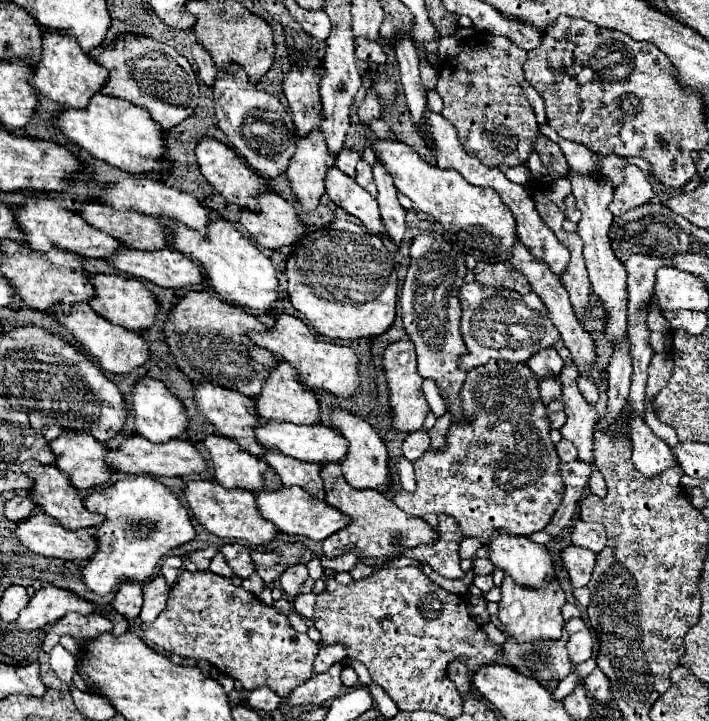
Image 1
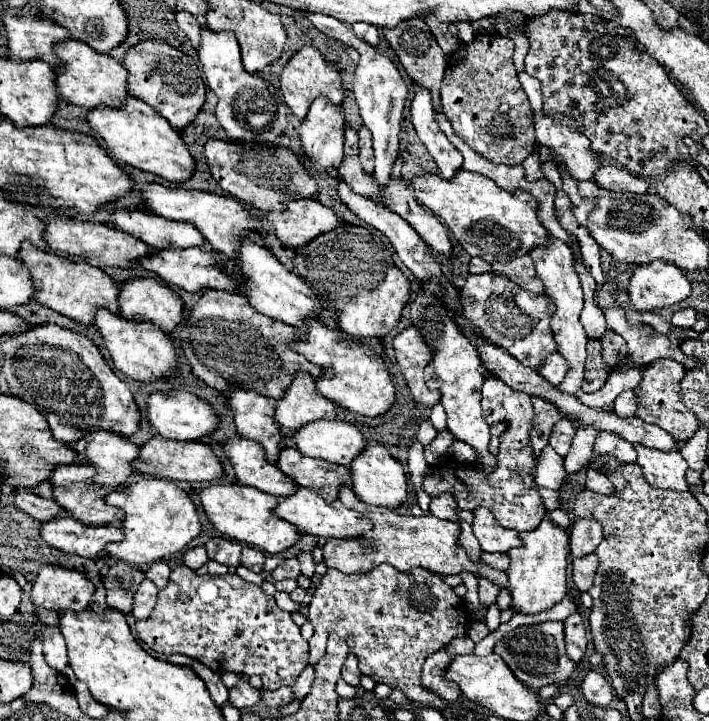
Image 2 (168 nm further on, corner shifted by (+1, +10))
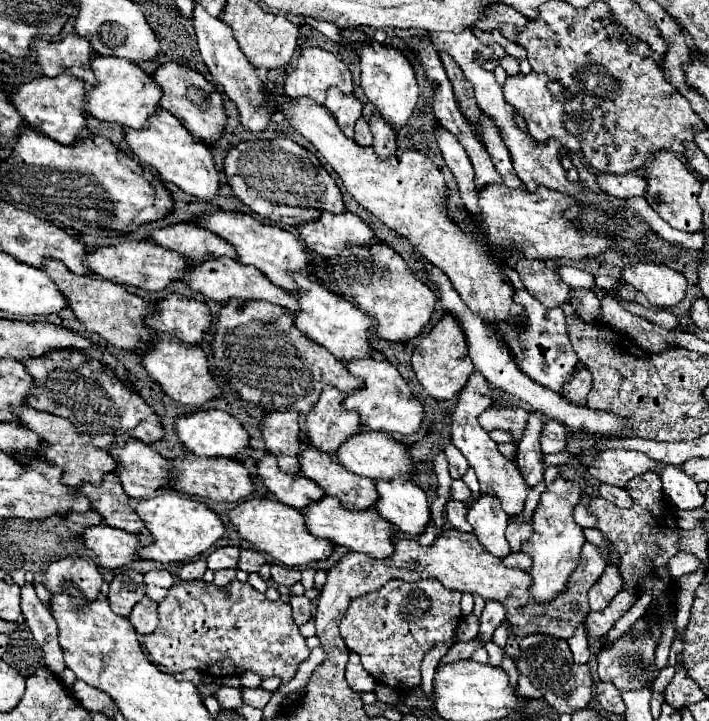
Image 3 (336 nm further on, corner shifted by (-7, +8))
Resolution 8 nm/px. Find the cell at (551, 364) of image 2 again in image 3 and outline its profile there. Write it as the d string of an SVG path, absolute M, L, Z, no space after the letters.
M575 370L569 384L565 384L565 398L577 406L587 406L587 396L593 388L593 378L587 370Z

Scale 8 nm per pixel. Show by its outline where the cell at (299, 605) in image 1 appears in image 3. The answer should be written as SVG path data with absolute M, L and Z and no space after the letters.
M291 596L289 604L293 608L293 620L297 624L303 624L303 622L311 620L311 602L309 602L307 596Z

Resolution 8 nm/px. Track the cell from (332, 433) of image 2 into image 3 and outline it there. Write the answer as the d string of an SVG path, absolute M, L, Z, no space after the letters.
M363 430L355 436L351 436L339 450L337 450L337 460L353 474L365 476L371 480L393 480L397 476L409 476L415 474L417 468L407 452L407 448L401 446L393 436L385 432L373 432L373 430Z

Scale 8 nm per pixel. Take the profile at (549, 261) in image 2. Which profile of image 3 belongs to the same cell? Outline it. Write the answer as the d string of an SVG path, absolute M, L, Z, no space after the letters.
M573 266L559 268L559 276L565 284L569 284L569 288L593 288L595 286L595 278L589 272L583 272Z

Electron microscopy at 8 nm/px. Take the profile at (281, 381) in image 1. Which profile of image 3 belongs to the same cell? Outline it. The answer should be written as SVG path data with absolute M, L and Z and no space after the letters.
M325 386L319 402L307 414L309 442L325 454L335 454L349 436L361 432L359 416L343 406L345 396L341 390Z

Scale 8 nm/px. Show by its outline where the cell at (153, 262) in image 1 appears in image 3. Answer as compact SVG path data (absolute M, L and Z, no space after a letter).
M233 258L205 260L203 264L187 270L183 274L183 280L193 292L199 292L207 300L213 300L213 302L225 304L233 298L237 298L237 300L265 300L265 302L271 302L271 304L277 304L277 306L285 308L287 312L297 312L299 310L299 300L297 300L295 294L289 294L283 288L277 288L263 272L259 272L253 266L245 266L245 264L241 264Z

